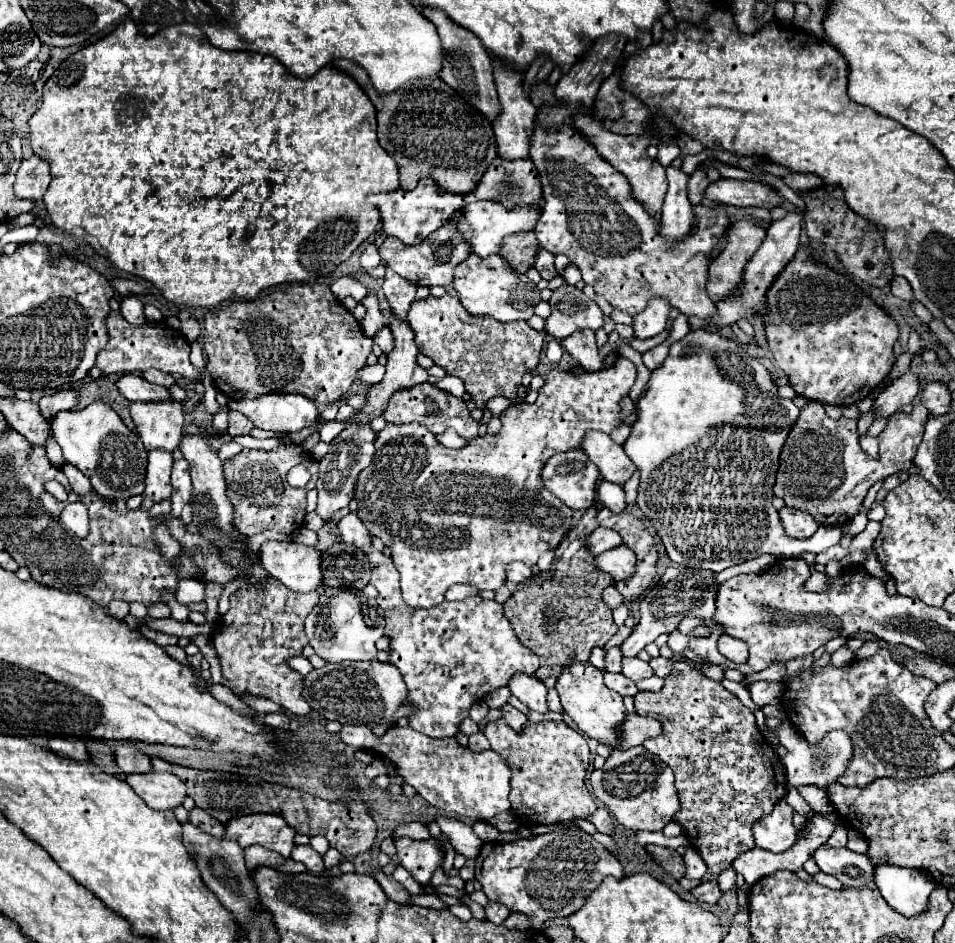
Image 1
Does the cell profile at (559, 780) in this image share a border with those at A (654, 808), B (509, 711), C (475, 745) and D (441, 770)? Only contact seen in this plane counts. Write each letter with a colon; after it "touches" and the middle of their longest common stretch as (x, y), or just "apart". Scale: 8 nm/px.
A: touches (589, 787)
B: touches (511, 726)
C: touches (486, 738)
D: touches (509, 776)

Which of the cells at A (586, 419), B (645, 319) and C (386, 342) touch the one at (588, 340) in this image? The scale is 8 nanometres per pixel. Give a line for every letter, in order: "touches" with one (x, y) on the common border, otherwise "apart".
A: touches (594, 371)
B: apart
C: apart

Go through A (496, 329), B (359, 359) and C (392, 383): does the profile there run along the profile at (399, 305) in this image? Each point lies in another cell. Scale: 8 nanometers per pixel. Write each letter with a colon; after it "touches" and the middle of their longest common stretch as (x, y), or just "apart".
A: touches (408, 309)
B: apart
C: touches (398, 319)

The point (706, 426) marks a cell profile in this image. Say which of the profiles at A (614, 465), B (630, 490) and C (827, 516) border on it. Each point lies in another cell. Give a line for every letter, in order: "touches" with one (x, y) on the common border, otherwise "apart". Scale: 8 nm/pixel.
A: touches (629, 457)
B: touches (639, 484)
C: touches (781, 452)

